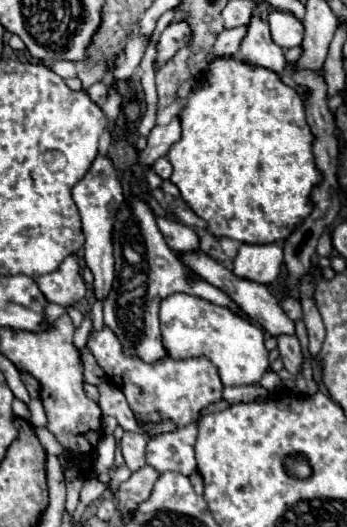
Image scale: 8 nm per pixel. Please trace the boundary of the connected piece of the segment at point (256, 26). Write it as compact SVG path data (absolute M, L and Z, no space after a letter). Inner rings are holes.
M259 16L251 18L249 32L241 42L239 56L253 66L263 66L277 74L283 74L287 64L283 50L271 40L269 24L265 24Z

